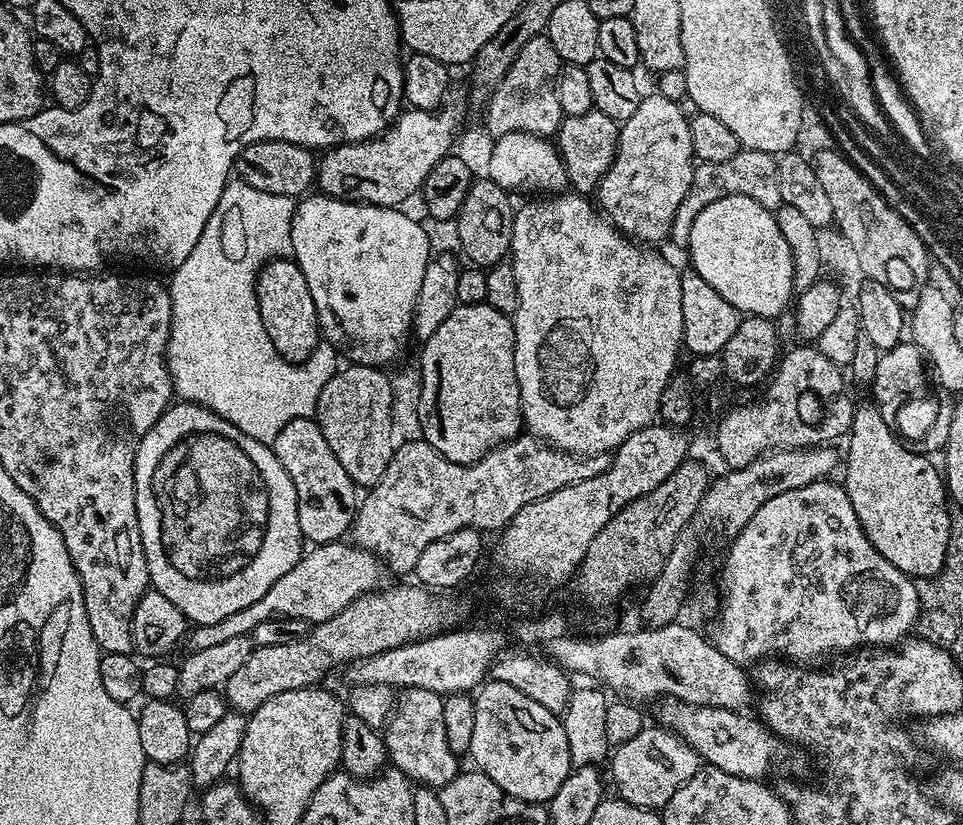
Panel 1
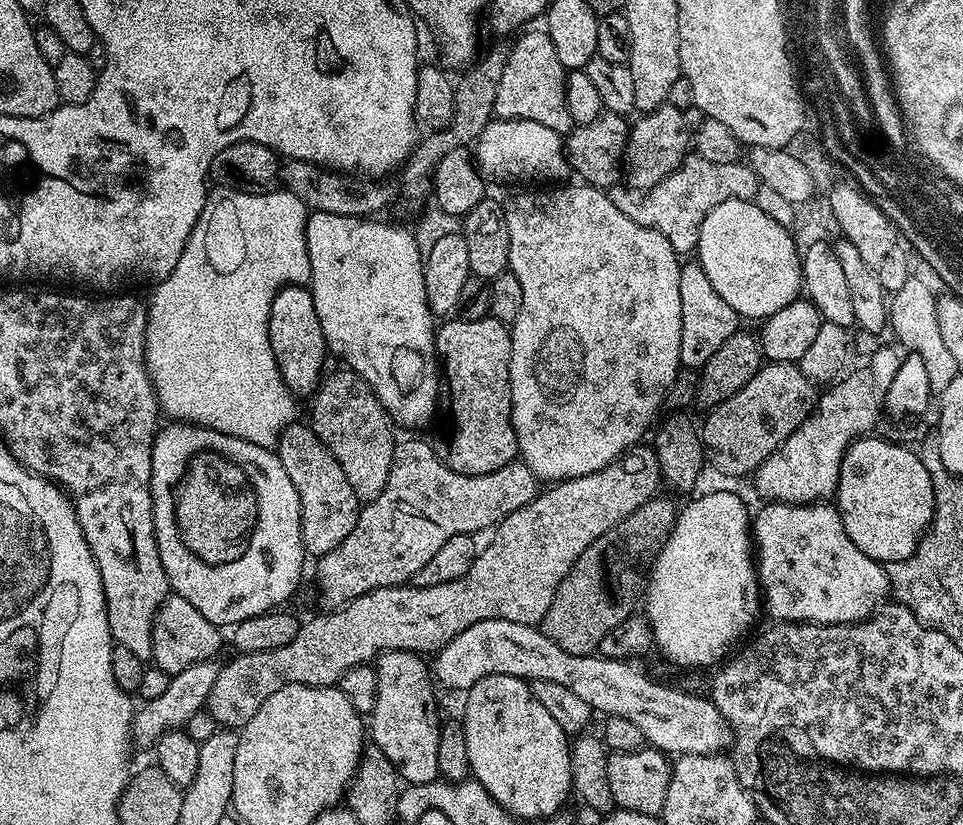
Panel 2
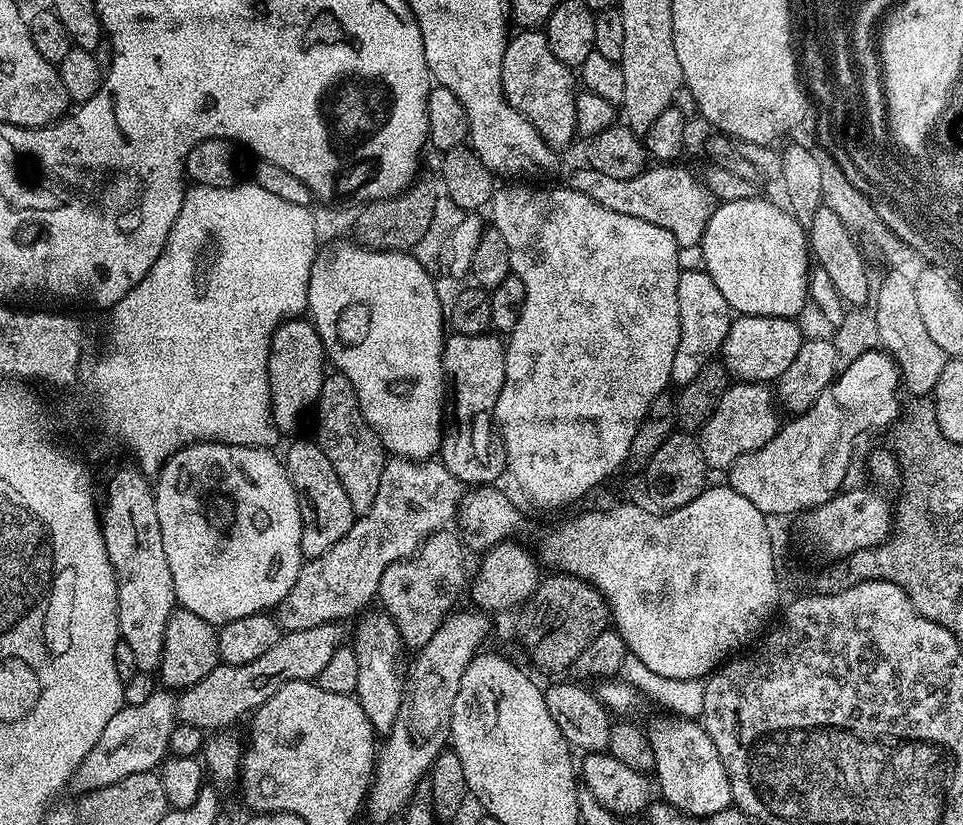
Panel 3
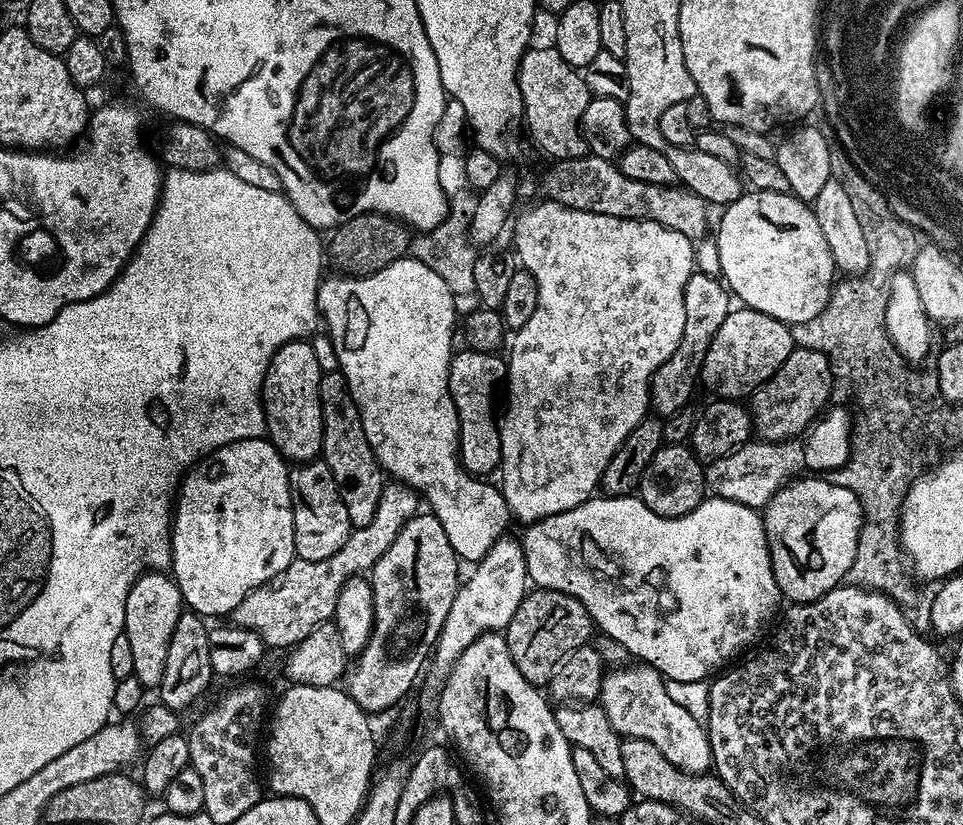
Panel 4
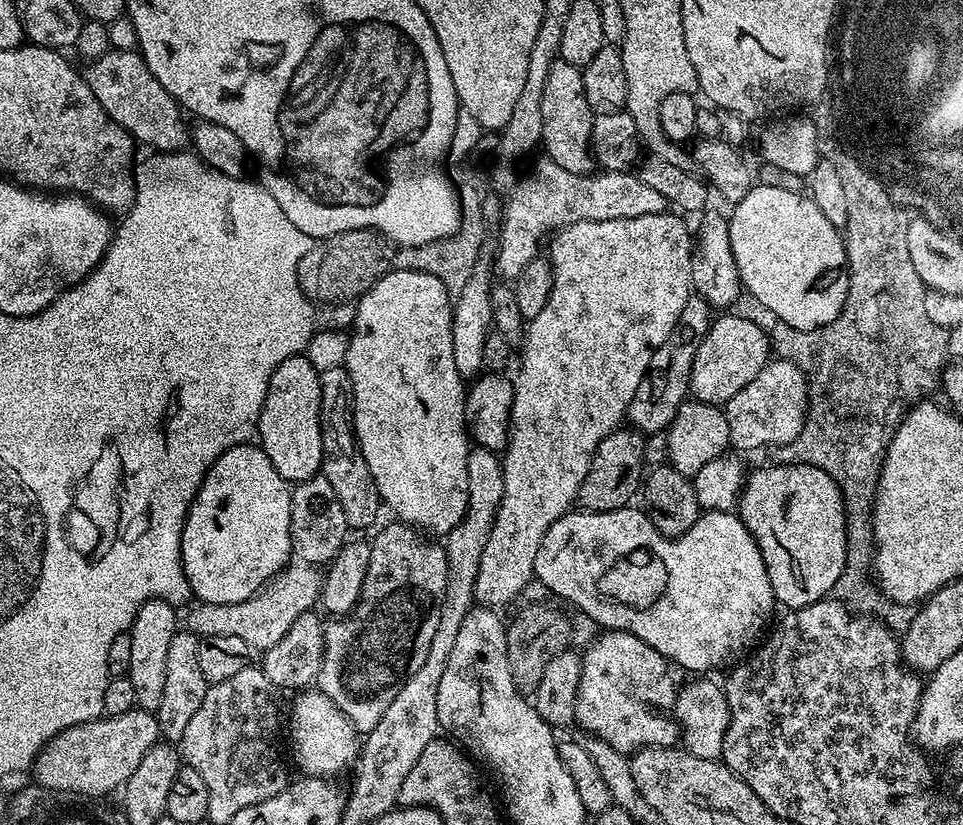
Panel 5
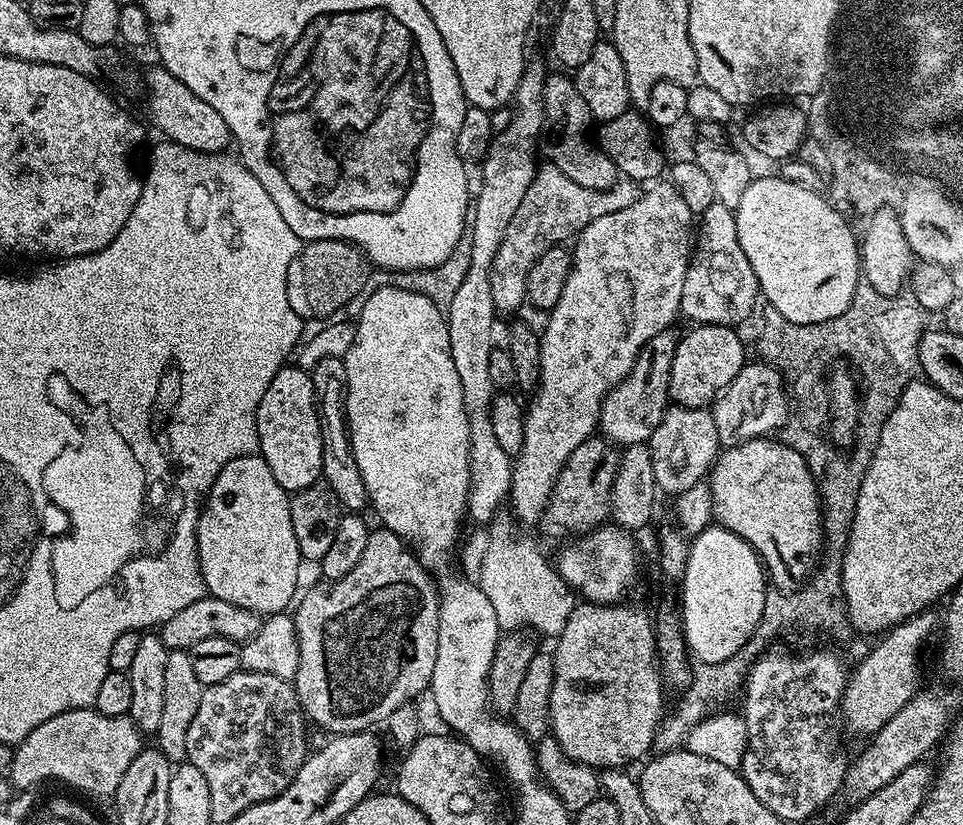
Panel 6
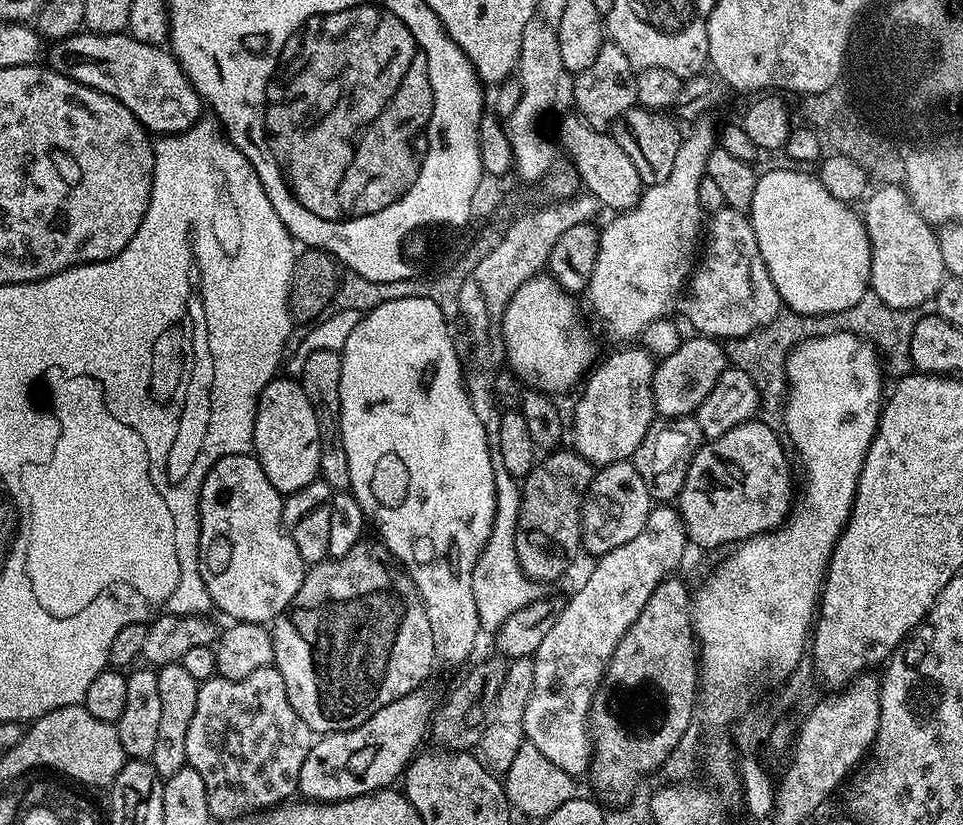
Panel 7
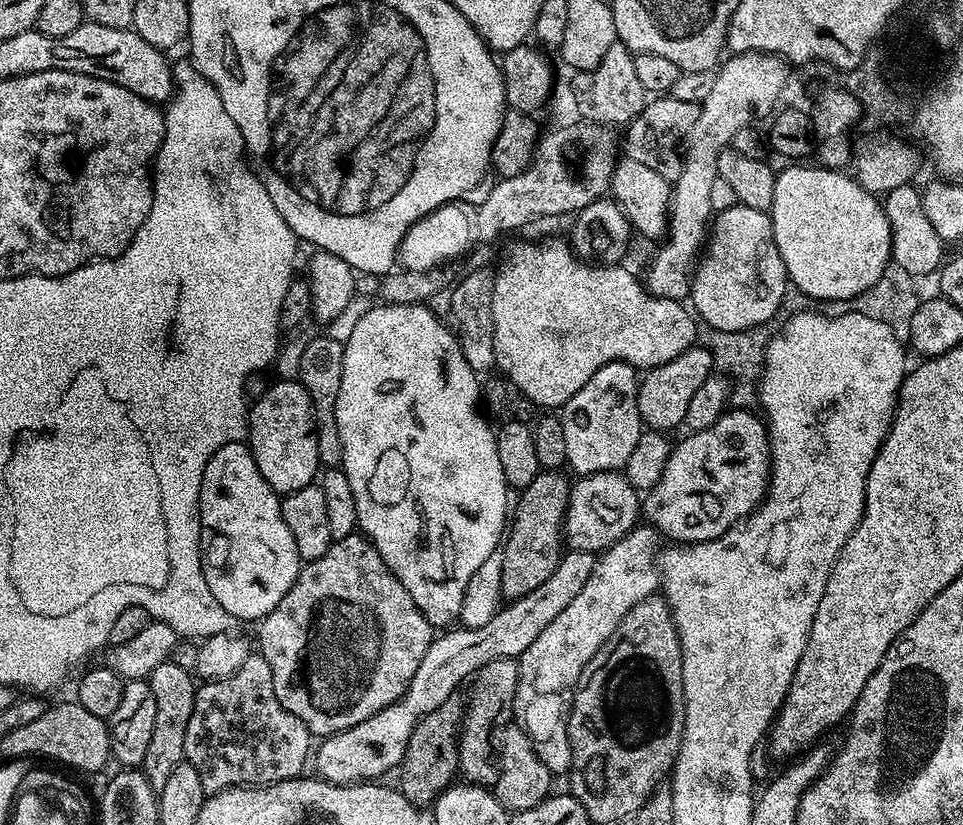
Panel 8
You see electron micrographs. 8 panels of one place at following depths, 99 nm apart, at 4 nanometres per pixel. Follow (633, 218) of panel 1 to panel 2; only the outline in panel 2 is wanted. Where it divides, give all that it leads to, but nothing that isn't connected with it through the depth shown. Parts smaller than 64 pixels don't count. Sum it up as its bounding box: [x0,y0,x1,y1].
[626,103,690,188]

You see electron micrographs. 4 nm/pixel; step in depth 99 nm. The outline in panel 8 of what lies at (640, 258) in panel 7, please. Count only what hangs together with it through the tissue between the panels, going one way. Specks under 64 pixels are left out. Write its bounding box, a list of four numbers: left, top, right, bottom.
[646,52,789,301]

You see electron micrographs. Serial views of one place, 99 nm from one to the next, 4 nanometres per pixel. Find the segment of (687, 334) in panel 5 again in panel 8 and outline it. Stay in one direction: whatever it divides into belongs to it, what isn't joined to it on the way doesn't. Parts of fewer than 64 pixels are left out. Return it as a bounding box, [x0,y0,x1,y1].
[559,362,642,477]

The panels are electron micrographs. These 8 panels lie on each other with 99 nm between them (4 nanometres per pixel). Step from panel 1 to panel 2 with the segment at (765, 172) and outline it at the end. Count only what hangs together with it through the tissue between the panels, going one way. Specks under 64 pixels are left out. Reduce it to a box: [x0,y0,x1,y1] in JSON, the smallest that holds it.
[610,154,757,254]

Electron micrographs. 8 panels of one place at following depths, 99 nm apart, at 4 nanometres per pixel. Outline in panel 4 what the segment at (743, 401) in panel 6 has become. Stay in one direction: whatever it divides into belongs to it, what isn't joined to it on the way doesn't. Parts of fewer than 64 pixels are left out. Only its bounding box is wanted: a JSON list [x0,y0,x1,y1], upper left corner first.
[750,347,832,441]

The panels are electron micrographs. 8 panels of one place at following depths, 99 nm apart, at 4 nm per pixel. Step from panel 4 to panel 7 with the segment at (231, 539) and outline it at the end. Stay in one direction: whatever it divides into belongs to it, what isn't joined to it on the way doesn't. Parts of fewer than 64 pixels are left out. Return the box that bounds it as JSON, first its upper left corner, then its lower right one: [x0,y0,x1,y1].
[200,454,306,625]

